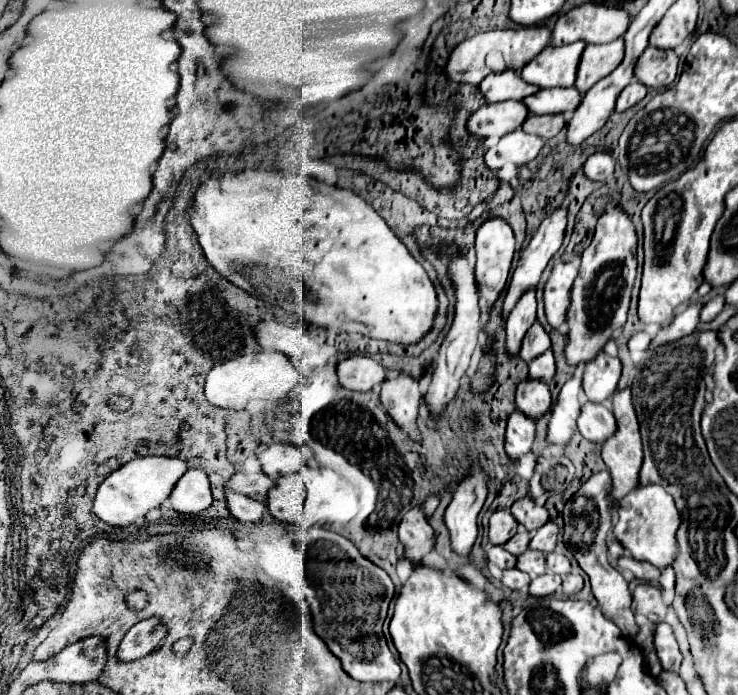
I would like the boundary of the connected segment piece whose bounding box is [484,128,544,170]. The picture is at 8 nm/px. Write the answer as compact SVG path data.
M518 128L516 132L510 132L508 136L504 136L496 146L492 146L486 152L484 160L486 160L486 166L492 170L500 170L508 162L522 166L532 162L542 150L542 146L544 146L544 140L540 140L540 136L526 134L522 128Z

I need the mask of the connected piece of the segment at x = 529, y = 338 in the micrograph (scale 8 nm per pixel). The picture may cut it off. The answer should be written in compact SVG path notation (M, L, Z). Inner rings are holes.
M536 320L536 322L532 324L532 328L526 332L524 340L522 340L520 358L522 358L524 362L534 360L536 356L540 356L540 352L544 352L544 350L548 350L548 348L550 348L550 338L548 338L548 334L544 332L542 324Z

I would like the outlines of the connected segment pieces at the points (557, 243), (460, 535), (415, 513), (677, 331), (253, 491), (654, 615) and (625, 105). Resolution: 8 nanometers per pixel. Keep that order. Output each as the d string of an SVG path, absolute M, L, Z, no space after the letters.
M566 204L558 206L546 220L542 220L542 224L538 226L536 234L532 236L528 248L522 250L518 266L516 266L512 280L510 280L510 286L506 290L504 316L508 316L508 312L512 310L516 300L530 286L538 284L548 260L562 246L562 240L566 234L566 214L568 214L568 206Z
M478 470L456 486L454 498L444 512L444 524L450 532L452 552L464 560L470 560L470 552L478 536L476 520L484 500L486 500L486 474Z
M420 506L404 514L400 528L398 528L398 538L404 548L404 558L410 560L412 566L422 564L422 558L434 548L436 538Z
M704 302L688 304L686 310L676 314L676 320L672 320L672 324L668 324L668 328L662 328L658 332L658 336L654 338L654 344L666 344L666 342L672 342L672 340L678 340L682 336L692 334L700 322L702 306L704 306Z
M258 472L258 474L234 474L226 488L234 490L234 492L240 492L240 494L246 494L254 500L260 500L260 502L266 502L266 494L268 490L274 486L274 482L264 474L264 472Z
M638 584L634 588L634 610L642 616L646 616L652 624L658 624L658 622L664 622L664 616L666 616L666 604L662 600L662 592L652 586L652 584Z
M638 80L630 82L630 84L620 92L620 96L618 96L618 100L616 100L616 112L624 112L624 110L628 110L630 106L638 104L638 102L646 96L646 92L648 92L648 88L646 88L644 84L640 84Z

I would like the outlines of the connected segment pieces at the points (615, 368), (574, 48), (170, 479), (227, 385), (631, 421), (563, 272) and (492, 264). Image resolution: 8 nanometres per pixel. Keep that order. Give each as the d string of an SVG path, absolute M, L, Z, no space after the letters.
M600 352L596 360L588 362L582 376L582 388L588 400L594 404L600 404L606 398L610 398L616 392L620 370L622 370L620 360L604 352Z
M586 42L548 46L528 66L524 66L520 74L528 84L536 84L540 88L570 88L576 82L576 72L584 48Z
M142 456L126 462L118 470L114 470L98 488L94 498L94 514L112 524L112 526L128 526L130 522L144 516L148 510L158 508L172 492L176 482L188 470L186 462L170 456Z
M256 352L236 356L222 364L216 364L206 376L206 398L210 404L228 410L244 410L250 400L280 400L290 394L300 382L300 372L280 352Z
M630 390L614 394L614 416L616 416L616 422L618 422L616 436L608 438L602 446L602 460L604 460L604 464L610 472L610 478L612 478L612 490L610 490L612 506L616 506L628 492L632 492L632 488L636 488L638 476L640 476L638 472L640 472L640 466L642 466L642 442L640 442L636 412L632 408Z
M558 262L552 268L552 274L544 288L544 308L546 308L548 324L552 328L560 328L566 320L570 288L576 276L578 276L578 268L574 264Z
M490 218L488 222L484 222L478 228L478 232L476 232L476 268L474 268L474 274L476 274L476 286L478 286L478 292L480 292L484 316L488 316L492 312L500 292L506 286L510 264L512 264L512 254L514 254L514 234L512 234L512 228L502 218Z

